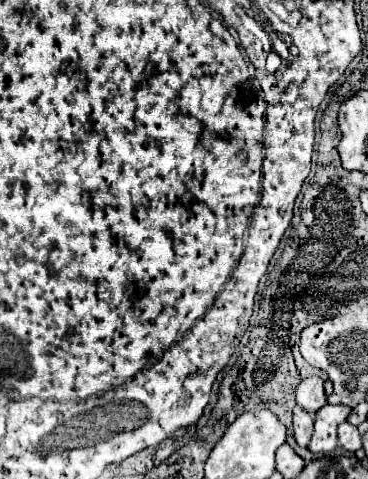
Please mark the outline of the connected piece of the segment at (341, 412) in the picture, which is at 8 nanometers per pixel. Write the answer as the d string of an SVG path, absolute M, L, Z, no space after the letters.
M324 405L318 413L316 413L316 423L314 423L314 435L310 439L308 449L312 453L332 453L338 447L338 439L336 439L336 427L340 423L344 423L348 419L348 415L352 413L350 407L346 405Z

